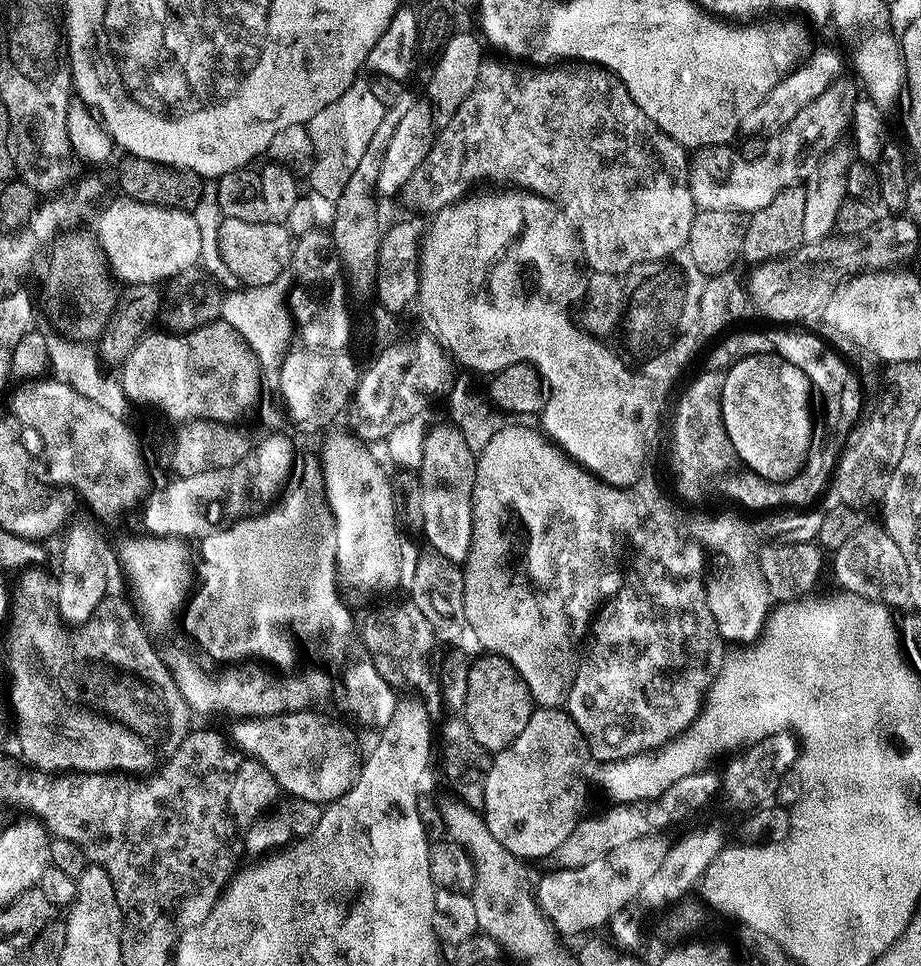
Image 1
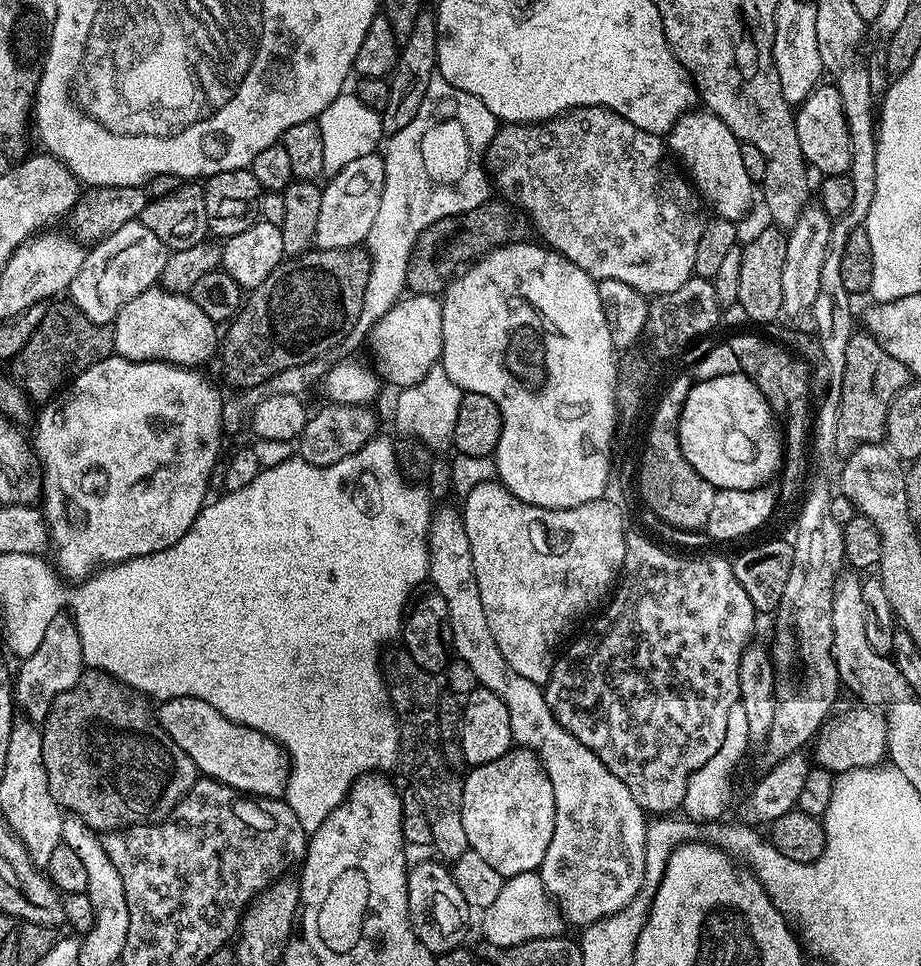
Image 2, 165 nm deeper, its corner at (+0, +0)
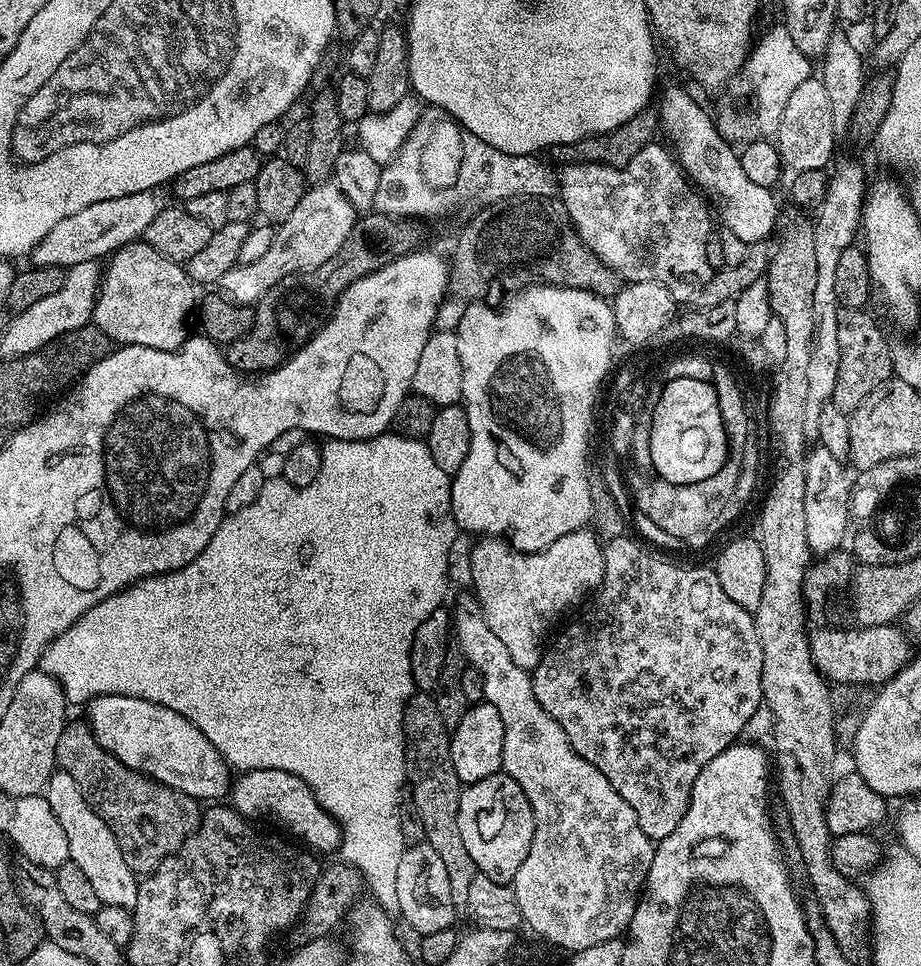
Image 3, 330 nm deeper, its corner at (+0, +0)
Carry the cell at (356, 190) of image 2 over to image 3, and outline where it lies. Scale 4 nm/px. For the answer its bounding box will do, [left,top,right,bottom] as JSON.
[219,182,357,305]

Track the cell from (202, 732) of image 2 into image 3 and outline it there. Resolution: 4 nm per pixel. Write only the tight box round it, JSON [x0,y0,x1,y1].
[86,696,234,802]

